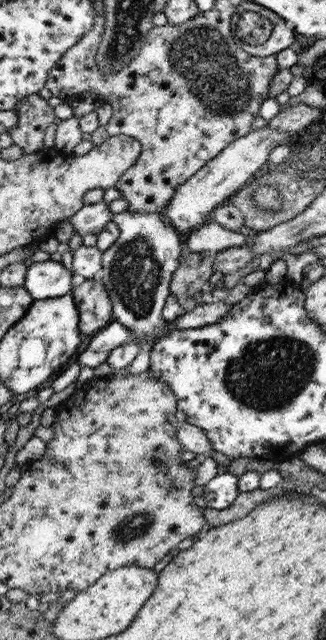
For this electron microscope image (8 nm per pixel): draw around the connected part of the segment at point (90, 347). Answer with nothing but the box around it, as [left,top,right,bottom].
[77,321,136,369]

